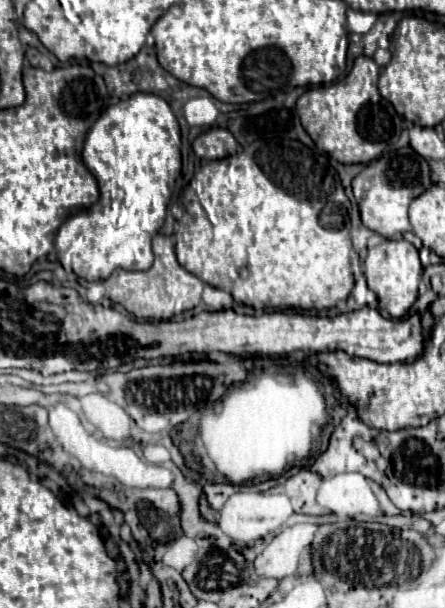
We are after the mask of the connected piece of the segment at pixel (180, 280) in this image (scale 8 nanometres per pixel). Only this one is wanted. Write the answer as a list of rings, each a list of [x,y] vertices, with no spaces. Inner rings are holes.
[[[158,233],[152,239],[154,253],[154,265],[148,271],[124,271],[116,269],[106,281],[106,297],[112,303],[122,305],[128,313],[132,313],[138,319],[172,319],[174,315],[180,315],[188,309],[194,309],[202,299],[204,283],[188,273],[176,259],[174,241],[171,237]]]

